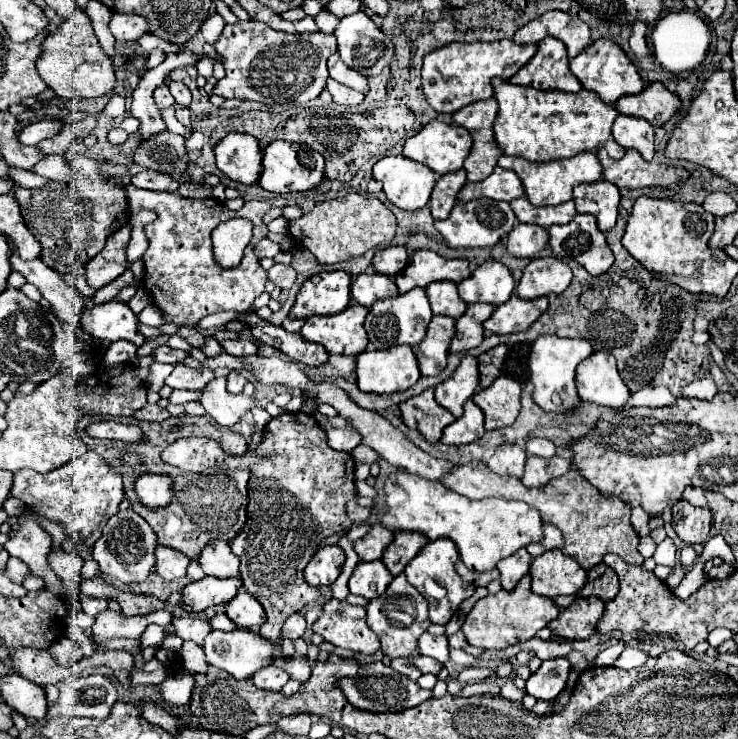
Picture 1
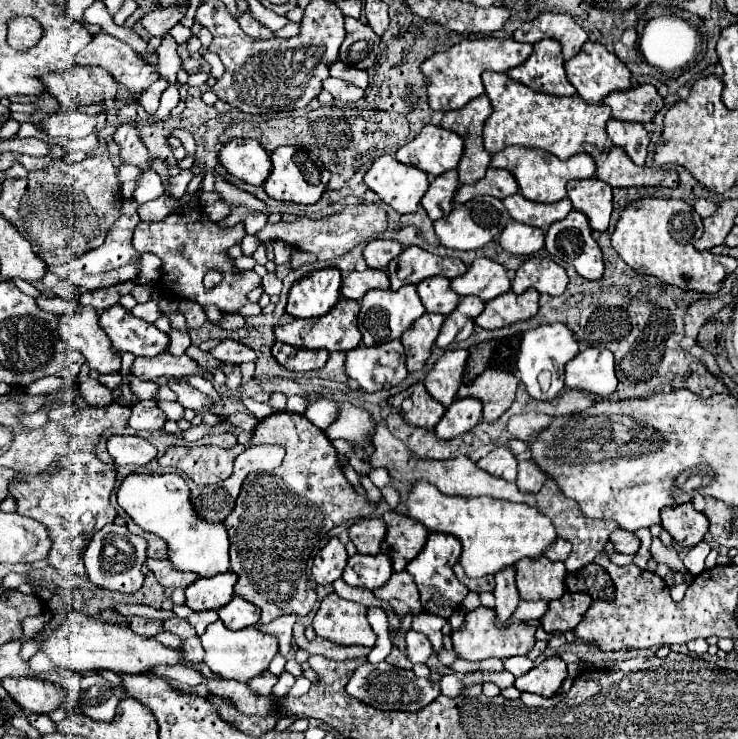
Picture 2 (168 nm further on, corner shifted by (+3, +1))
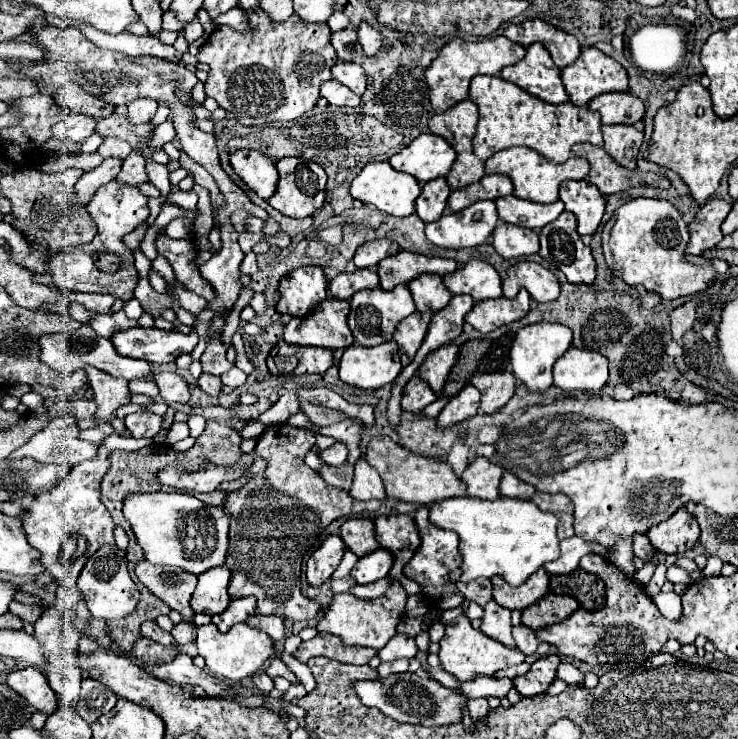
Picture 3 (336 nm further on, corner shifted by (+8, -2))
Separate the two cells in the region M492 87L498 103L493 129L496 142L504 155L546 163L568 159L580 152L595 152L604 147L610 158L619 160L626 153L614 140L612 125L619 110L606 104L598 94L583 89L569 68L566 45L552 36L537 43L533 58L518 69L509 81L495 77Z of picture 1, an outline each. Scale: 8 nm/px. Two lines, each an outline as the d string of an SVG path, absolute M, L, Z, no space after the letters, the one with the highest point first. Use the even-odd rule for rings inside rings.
M552 36L537 43L536 54L509 81L518 86L545 91L576 93L583 89L570 71L566 45Z
M495 77L492 87L498 103L493 129L496 142L504 155L525 158L530 162L546 163L568 159L580 152L595 152L604 147L610 158L619 160L626 153L624 147L614 140L612 125L619 110L606 104L598 94L582 89L580 92L538 90L522 87Z

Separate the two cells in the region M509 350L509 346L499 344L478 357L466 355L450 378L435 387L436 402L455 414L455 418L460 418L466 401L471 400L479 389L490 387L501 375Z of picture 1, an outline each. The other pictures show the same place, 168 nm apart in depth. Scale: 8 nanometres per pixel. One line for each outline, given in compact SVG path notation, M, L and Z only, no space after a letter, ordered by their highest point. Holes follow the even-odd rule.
M499 344L494 348L483 352L477 357L480 371L479 389L486 389L494 383L495 378L501 375L501 369L507 361L507 351L511 348L504 344Z
M466 355L450 378L436 386L434 397L455 418L463 414L464 404L479 391L480 371L477 357Z

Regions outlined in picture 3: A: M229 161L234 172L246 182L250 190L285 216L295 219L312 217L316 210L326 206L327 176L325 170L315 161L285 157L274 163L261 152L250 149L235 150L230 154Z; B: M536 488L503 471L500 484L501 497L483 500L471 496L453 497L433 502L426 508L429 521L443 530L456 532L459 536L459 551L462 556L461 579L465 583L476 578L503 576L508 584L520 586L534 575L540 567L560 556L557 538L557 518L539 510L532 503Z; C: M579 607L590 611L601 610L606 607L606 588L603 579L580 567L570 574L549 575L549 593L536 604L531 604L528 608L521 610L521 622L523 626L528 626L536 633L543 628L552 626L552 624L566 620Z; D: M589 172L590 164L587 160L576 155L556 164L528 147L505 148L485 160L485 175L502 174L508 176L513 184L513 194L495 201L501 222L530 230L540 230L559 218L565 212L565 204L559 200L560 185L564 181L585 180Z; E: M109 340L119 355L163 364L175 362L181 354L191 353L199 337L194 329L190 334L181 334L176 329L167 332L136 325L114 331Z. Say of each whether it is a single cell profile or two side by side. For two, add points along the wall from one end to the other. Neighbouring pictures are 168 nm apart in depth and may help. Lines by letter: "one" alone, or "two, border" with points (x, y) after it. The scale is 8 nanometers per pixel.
A: two, border (275, 163), (278, 178), (275, 190), (267, 201)
B: two, border (501, 497), (516, 497), (530, 500)
C: two, border (549, 593), (569, 594), (577, 601), (579, 606)
D: two, border (512, 195), (540, 203), (550, 203), (558, 199)
E: one

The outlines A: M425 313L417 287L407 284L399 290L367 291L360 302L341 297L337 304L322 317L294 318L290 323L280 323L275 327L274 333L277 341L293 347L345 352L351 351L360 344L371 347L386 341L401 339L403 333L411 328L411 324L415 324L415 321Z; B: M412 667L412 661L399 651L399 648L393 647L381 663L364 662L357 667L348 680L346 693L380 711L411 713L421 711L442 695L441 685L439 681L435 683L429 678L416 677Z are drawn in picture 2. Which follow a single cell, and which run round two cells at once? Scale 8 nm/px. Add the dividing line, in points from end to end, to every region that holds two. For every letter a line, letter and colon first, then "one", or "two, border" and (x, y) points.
A: two, border (360, 302), (357, 314), (357, 328), (361, 333), (362, 343)
B: two, border (383, 660), (395, 666), (411, 670)

